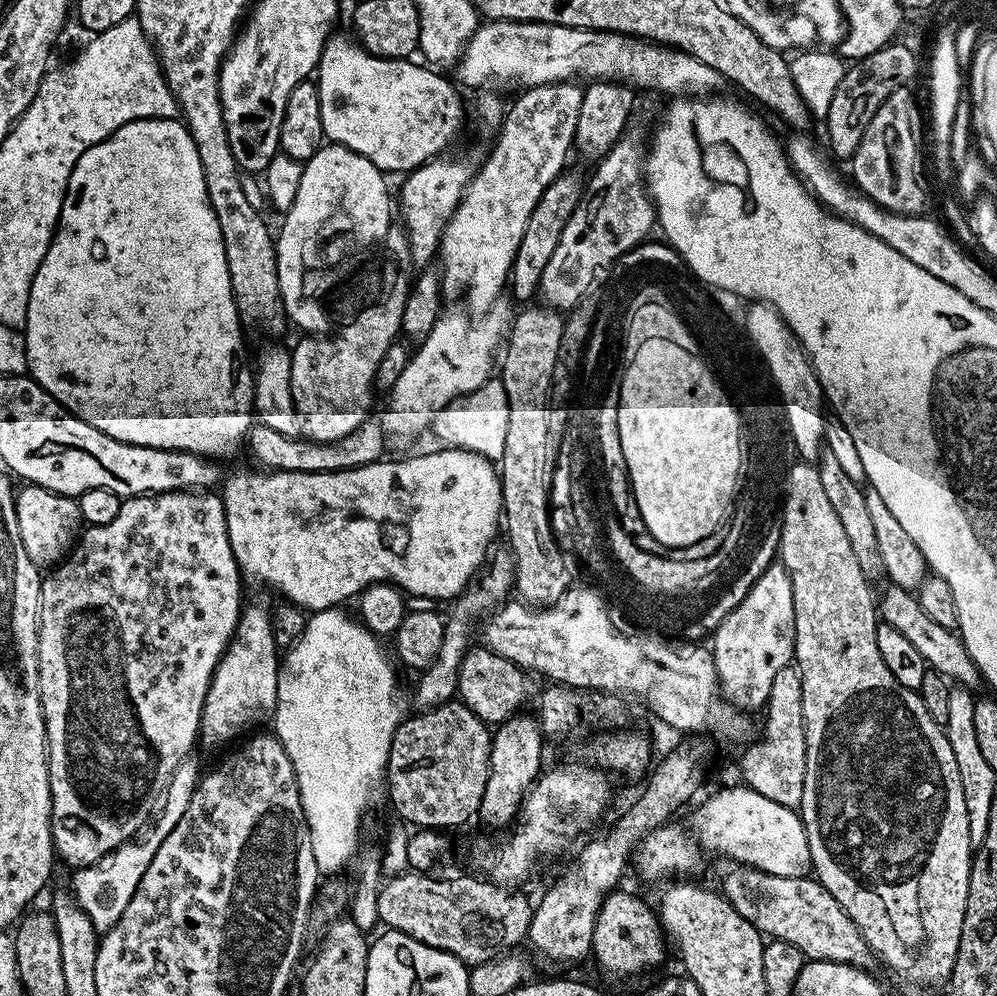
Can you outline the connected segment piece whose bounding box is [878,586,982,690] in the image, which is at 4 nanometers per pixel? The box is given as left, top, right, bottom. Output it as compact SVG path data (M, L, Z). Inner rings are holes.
M888 586L884 597L882 595L879 597L878 612L883 623L894 626L898 630L902 630L902 634L906 634L910 646L914 646L914 650L918 650L918 654L922 654L922 658L931 671L939 672L949 681L969 690L975 689L976 683L978 685L981 683L980 672L976 669L976 664L970 658L970 654L964 643L961 642L959 635L953 629L938 626L938 622L934 622L934 618L930 618L930 614L926 614L922 610L919 599L909 589Z

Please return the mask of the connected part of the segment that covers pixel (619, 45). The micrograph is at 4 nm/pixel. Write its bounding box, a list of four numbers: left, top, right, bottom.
[455,20,722,94]

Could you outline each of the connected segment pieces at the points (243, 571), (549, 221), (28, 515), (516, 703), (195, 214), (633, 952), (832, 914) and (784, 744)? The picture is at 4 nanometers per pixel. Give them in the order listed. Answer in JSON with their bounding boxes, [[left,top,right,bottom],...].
[[222,448,502,613],[510,174,582,302],[16,485,84,567],[458,646,532,726],[22,118,254,458],[592,889,668,978],[716,859,878,970],[738,665,806,809]]

